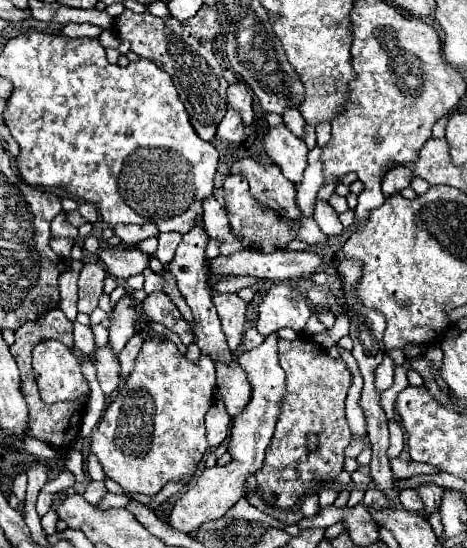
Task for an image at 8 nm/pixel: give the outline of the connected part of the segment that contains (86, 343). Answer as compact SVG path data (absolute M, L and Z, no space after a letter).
M73 322L73 340L75 340L75 346L81 348L83 352L87 352L87 354L93 354L95 352L93 332L91 332L89 326L83 326L79 322Z

